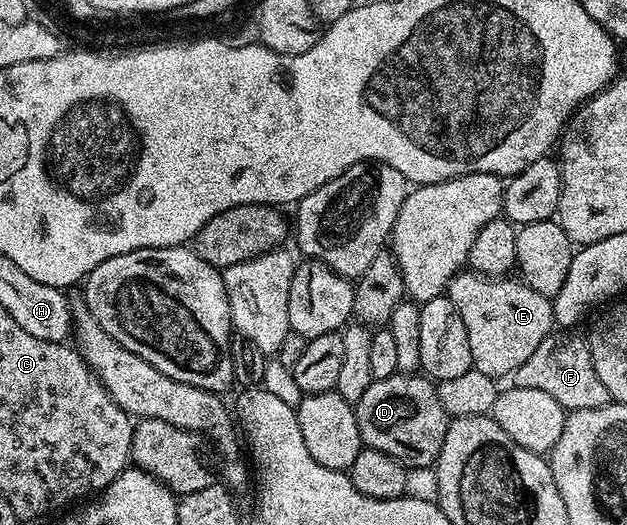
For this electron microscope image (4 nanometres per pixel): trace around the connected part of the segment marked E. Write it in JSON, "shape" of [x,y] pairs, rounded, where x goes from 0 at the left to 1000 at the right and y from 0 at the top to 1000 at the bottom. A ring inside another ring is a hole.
{"shape":[[[737,516],[716,533],[713,552],[719,577],[726,577],[726,592],[732,592],[732,608],[738,608],[738,623],[745,623],[745,653],[751,653],[754,701],[788,722],[817,720],[818,709],[841,691],[841,682],[856,667],[860,653],[866,653],[866,646],[872,646],[872,638],[885,627],[880,571],[860,562],[860,554],[829,531],[812,533],[818,531],[769,528],[764,520]]]}

